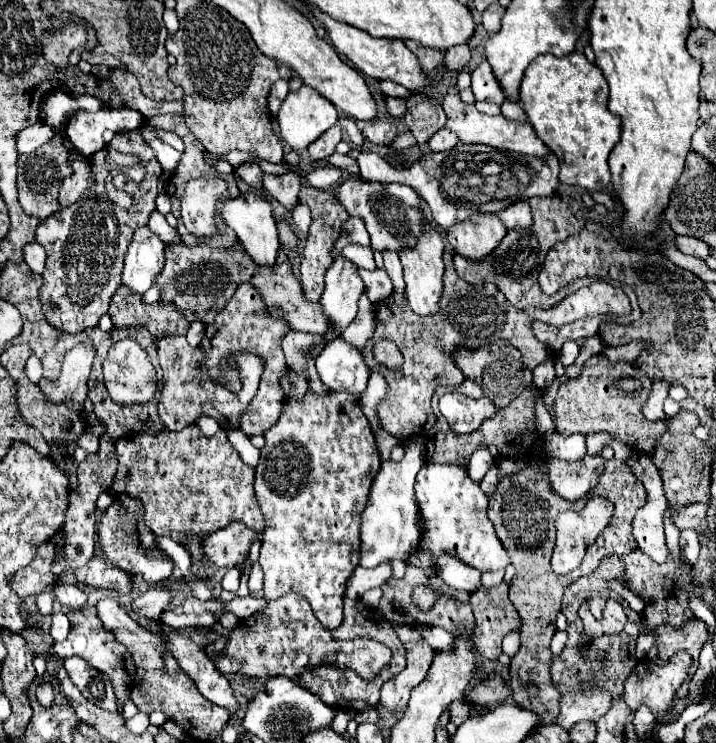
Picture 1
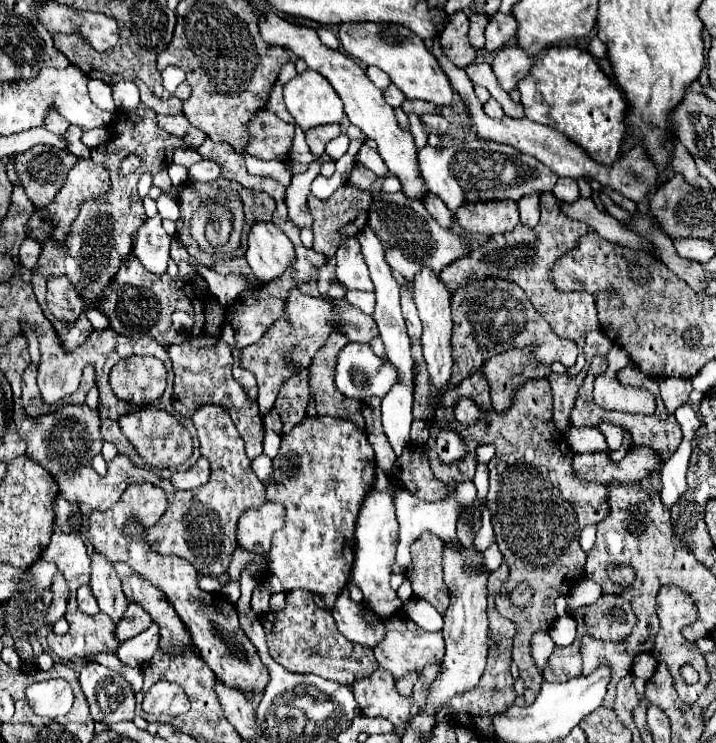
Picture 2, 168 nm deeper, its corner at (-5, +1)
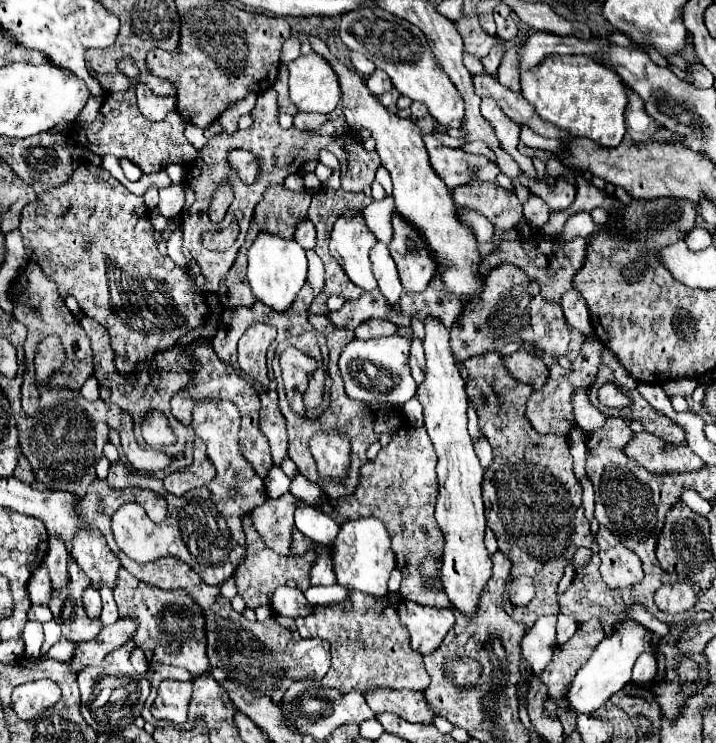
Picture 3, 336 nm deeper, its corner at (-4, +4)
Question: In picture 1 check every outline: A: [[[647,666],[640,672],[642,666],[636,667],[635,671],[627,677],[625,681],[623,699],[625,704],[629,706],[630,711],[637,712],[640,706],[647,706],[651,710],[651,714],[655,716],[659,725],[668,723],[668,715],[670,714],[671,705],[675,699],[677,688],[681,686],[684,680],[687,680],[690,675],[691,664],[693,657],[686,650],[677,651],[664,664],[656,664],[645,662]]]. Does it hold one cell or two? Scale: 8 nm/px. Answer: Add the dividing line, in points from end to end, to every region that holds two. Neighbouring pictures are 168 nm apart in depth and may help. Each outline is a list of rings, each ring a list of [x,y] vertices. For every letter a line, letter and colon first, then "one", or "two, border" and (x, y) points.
A: one

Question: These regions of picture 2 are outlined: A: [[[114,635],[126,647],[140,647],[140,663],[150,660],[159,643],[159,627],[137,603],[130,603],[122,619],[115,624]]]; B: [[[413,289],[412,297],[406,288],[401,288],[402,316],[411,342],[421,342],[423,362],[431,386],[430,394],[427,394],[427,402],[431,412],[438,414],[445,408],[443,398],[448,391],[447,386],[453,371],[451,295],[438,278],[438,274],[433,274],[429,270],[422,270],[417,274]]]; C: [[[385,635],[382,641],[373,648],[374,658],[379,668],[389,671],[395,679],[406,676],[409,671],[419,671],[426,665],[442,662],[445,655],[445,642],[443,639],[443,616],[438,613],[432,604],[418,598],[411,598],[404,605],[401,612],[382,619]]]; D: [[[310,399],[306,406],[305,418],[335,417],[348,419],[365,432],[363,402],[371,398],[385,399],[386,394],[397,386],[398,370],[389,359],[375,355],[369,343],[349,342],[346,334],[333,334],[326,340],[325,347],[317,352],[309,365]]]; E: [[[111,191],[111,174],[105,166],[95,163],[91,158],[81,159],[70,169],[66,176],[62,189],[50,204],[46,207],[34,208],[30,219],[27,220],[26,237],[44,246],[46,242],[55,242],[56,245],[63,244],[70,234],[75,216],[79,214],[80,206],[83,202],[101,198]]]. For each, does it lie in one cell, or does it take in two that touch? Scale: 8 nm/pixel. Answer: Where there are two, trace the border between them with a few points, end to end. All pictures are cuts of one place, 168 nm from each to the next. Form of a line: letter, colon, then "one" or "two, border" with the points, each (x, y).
A: two, border (152, 622), (139, 633), (126, 641)
B: two, border (413, 297), (412, 300), (422, 324), (421, 341)
C: two, border (402, 610), (425, 630), (440, 630)
D: two, border (349, 342), (337, 353), (334, 368), (334, 384), (346, 396), (362, 402)
E: one

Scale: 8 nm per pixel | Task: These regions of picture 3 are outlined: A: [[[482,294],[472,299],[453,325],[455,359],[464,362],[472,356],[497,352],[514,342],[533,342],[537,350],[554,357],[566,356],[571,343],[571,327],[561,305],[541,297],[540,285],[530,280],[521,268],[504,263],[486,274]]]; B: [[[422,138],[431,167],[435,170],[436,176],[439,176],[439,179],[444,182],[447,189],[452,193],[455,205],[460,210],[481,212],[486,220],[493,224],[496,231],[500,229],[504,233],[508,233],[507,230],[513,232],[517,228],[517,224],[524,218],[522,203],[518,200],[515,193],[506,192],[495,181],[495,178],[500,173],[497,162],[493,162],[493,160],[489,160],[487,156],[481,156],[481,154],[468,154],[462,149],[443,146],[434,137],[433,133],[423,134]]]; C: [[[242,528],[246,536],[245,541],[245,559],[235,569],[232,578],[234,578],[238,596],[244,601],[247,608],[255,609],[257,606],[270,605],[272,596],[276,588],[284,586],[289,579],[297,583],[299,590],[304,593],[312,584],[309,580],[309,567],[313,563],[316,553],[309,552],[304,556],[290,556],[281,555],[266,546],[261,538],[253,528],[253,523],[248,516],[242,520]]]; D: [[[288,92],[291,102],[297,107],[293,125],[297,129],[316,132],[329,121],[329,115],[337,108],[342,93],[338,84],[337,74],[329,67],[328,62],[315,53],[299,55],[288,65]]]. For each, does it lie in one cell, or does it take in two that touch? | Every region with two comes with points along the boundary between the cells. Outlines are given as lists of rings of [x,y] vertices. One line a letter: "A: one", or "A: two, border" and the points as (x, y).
A: one
B: two, border (494, 181), (472, 179), (457, 187), (452, 193)
C: one
D: two, border (298, 112), (320, 112), (328, 116)

